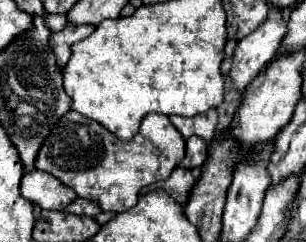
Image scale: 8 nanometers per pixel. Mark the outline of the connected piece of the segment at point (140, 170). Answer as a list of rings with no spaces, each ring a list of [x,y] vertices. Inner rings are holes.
[[[72,110],[66,112],[56,122],[56,126],[52,128],[52,132],[58,132],[58,134],[52,134],[52,136],[48,136],[48,142],[42,142],[34,166],[38,170],[48,172],[54,178],[58,178],[62,184],[66,184],[68,188],[72,188],[80,198],[98,202],[100,208],[102,208],[102,212],[116,212],[116,214],[118,212],[126,212],[132,206],[136,206],[138,194],[140,194],[140,190],[144,186],[148,186],[152,182],[158,182],[158,180],[166,180],[172,174],[172,170],[180,164],[180,160],[184,158],[184,148],[186,148],[184,136],[180,136],[180,132],[176,132],[176,128],[172,126],[172,122],[164,114],[148,114],[148,116],[144,116],[138,136],[134,140],[130,140],[130,142],[118,140],[112,132],[108,132],[96,120],[90,120],[90,118],[86,118],[86,116],[78,114],[78,112],[72,112]],[[62,152],[68,152],[72,156],[72,160],[68,160],[70,162],[68,168],[60,168],[54,162],[54,156],[60,156]]]

